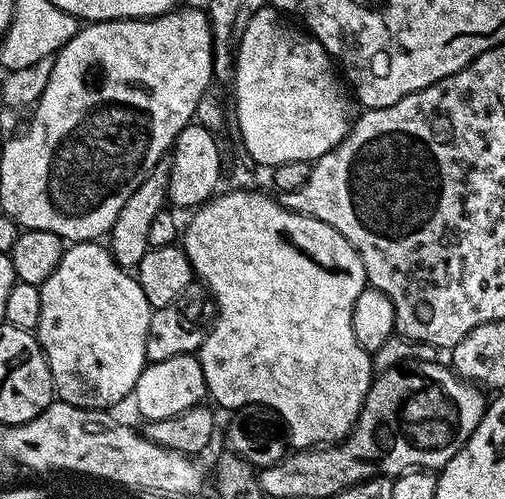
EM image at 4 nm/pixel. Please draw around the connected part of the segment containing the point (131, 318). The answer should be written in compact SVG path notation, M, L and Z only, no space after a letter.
M75 242L64 247L57 270L39 285L41 318L37 339L51 371L54 395L62 403L78 408L111 410L114 404L134 393L137 378L148 363L145 338L149 334L153 309L138 279L115 261L110 247L103 245L102 248L101 245L99 242Z

